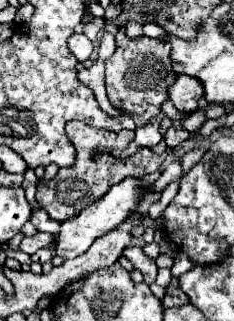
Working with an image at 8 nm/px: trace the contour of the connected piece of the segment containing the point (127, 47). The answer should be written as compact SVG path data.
M119 30L115 40L117 50L109 60L105 60L105 86L109 102L113 108L141 116L145 122L153 122L161 114L161 104L169 100L169 86L177 80L173 60L169 58L169 42L149 36L129 38L125 30Z

